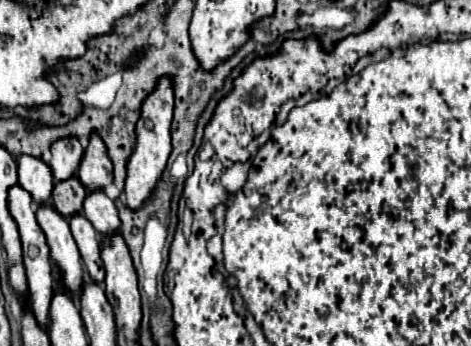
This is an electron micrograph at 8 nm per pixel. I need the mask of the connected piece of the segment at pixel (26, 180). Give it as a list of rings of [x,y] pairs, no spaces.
[[[22,155],[18,159],[18,185],[32,195],[32,201],[36,205],[52,203],[54,177],[44,161],[30,155]]]

